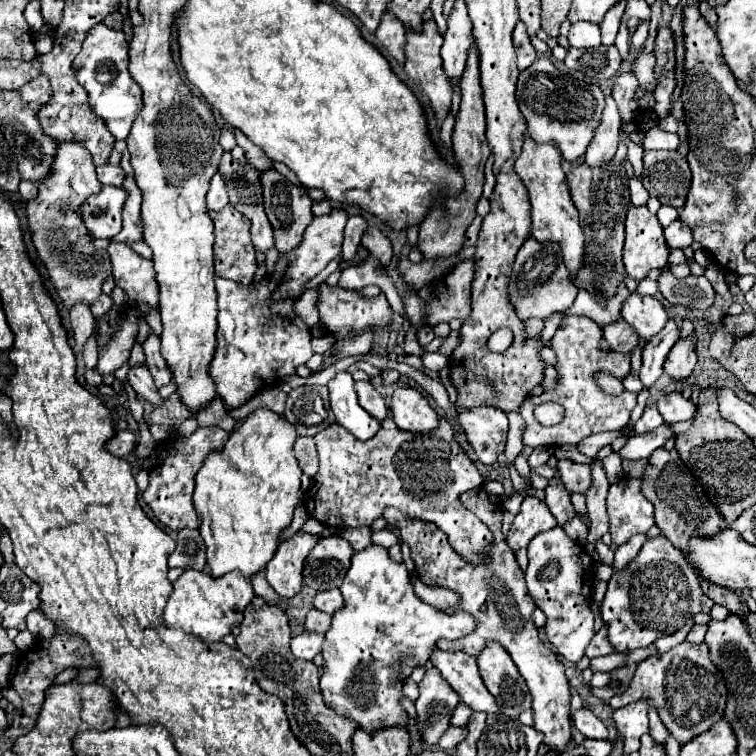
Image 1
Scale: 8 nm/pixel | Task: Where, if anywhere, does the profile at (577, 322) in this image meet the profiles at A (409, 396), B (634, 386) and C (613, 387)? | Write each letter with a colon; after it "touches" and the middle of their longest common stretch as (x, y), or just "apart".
A: apart
B: touches (630, 391)
C: touches (602, 388)

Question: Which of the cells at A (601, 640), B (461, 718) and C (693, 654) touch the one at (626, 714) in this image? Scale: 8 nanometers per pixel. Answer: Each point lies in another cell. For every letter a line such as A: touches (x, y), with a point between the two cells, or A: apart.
A: apart
B: apart
C: touches (632, 702)

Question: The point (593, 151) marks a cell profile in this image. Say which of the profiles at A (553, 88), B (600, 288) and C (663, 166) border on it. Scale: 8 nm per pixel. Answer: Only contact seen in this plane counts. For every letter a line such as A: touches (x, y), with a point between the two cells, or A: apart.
A: touches (598, 124)
B: touches (598, 167)
C: apart

